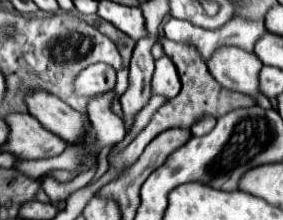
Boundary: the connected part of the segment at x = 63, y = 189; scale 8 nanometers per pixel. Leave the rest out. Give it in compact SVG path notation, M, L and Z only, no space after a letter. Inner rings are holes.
M95 169L85 171L85 173L77 175L75 179L67 181L67 183L59 183L59 181L55 181L55 179L51 179L51 177L43 179L41 183L43 183L45 193L49 195L49 199L51 199L53 203L59 203L59 201L67 201L67 199L69 199L69 195L71 195L73 191L77 191L77 189L85 187L85 185L91 181L91 177L93 177L93 175L95 175Z

